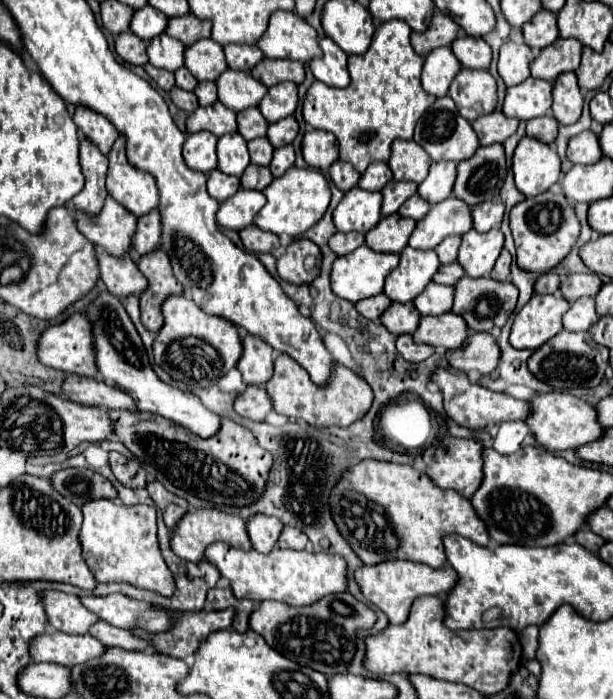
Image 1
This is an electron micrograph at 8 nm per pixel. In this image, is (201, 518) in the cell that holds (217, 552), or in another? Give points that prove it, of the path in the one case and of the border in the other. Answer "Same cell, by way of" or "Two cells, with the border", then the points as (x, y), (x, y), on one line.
Two cells, with the border (205, 561), (206, 549), (210, 545), (212, 545), (212, 543), (222, 542), (231, 545), (232, 547), (238, 548), (239, 550), (253, 550)

